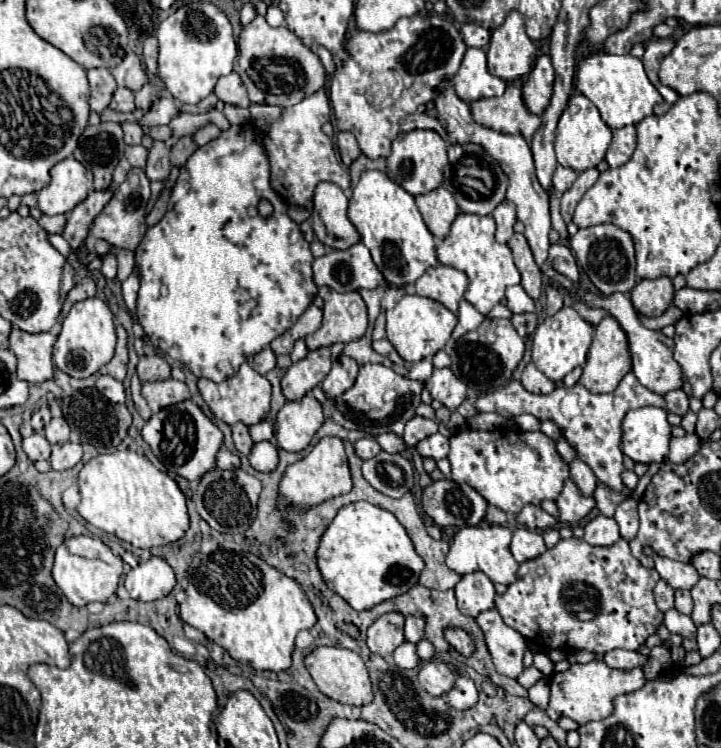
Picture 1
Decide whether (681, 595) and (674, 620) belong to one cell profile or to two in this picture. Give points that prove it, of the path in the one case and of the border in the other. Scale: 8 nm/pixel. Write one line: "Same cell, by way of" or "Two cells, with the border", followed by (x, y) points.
Two cells, with the border (675, 608), (678, 611), (681, 611), (684, 615), (691, 616)

